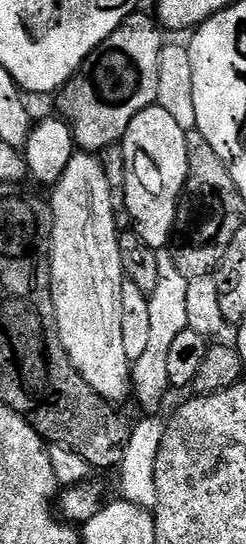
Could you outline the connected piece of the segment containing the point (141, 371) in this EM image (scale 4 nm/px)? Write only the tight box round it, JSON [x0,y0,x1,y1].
[131,250,190,413]

